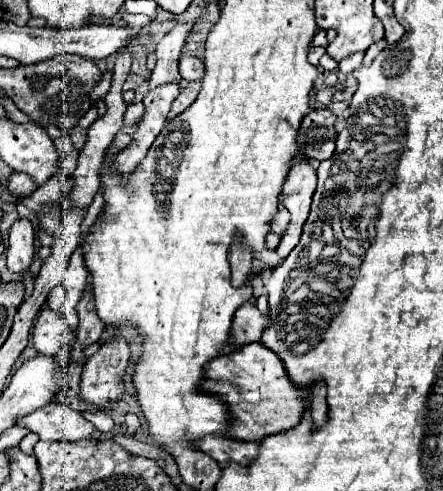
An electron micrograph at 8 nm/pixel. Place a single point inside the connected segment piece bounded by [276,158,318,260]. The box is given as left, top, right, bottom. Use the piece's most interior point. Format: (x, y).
(301, 182)

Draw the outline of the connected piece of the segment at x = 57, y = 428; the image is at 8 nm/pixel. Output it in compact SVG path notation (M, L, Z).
M52 400L48 406L18 420L20 426L38 434L40 440L96 440L98 430L80 412Z

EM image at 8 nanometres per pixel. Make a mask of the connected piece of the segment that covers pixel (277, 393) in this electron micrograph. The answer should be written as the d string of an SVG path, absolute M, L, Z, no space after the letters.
M260 342L246 344L234 354L222 354L210 360L204 368L204 382L200 386L206 392L220 394L228 402L232 412L228 436L248 442L260 442L270 434L298 426L308 402L304 390L288 378L280 356Z

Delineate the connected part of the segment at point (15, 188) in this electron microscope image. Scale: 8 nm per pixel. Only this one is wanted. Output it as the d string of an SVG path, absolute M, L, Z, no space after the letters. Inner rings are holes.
M14 172L14 174L10 176L10 184L8 184L8 188L10 188L12 194L16 194L16 196L20 196L20 198L26 198L26 196L32 194L32 190L34 190L34 182L32 182L26 174Z

